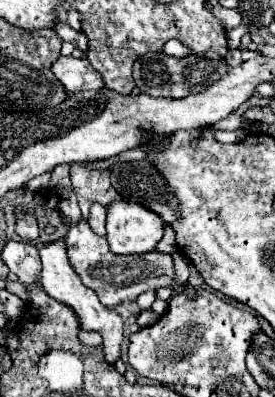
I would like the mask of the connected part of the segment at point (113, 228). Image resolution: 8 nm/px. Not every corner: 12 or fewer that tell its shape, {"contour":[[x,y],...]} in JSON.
{"contour":[[107,207],[107,243],[115,255],[143,255],[163,237],[145,207]]}

